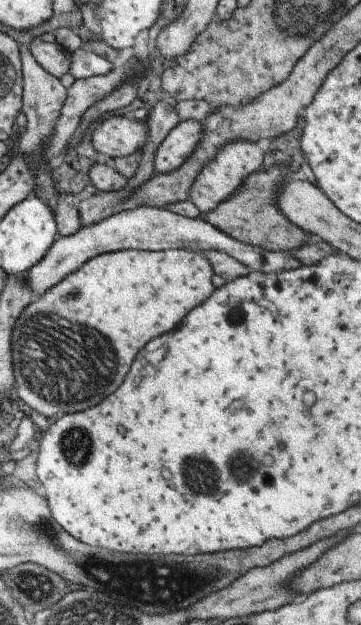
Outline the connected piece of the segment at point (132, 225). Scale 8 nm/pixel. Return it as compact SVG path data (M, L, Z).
M138 206L133 210L116 211L98 223L81 227L72 235L58 237L44 259L25 273L24 281L32 289L35 298L42 297L48 289L52 289L67 275L78 271L85 262L97 255L122 250L157 252L180 248L190 251L224 252L236 261L240 261L252 272L276 273L276 271L290 271L290 269L302 267L302 263L296 257L292 257L288 251L270 251L264 247L256 247L252 243L242 243L240 239L226 235L224 231L213 227L201 217L190 218L156 206Z

